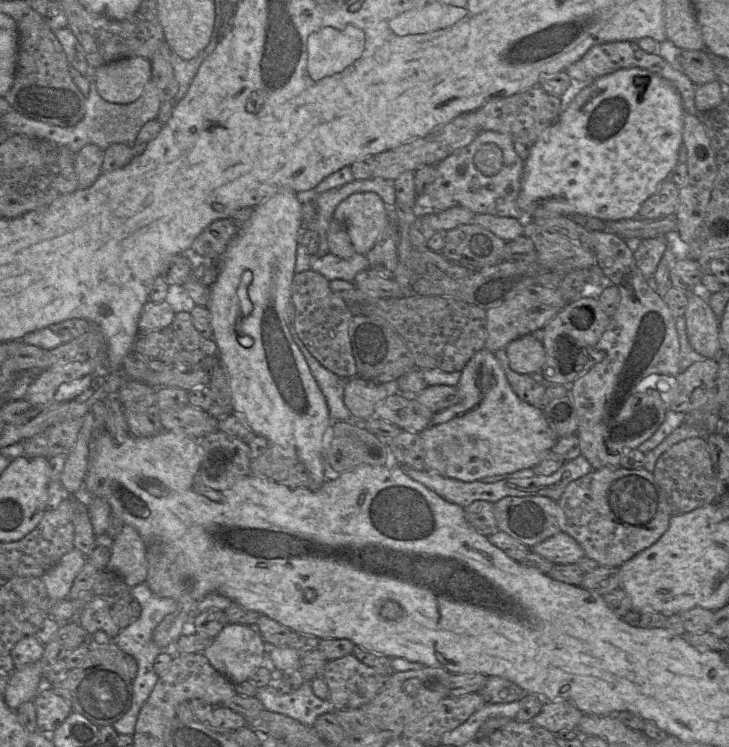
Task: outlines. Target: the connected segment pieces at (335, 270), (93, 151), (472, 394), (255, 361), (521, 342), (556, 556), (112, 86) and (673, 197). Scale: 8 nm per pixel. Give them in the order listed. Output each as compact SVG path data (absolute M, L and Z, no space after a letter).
M331 252L322 257L313 257L311 270L323 275L329 282L345 280L353 283L355 276L368 268L365 255L355 254L350 258L339 258Z
M95 144L85 145L75 154L74 167L78 189L92 186L102 173L104 150Z
M486 348L478 351L465 365L457 388L459 402L434 414L429 426L419 434L425 450L424 470L434 471L447 478L472 482L488 476L532 468L556 444L558 438L548 425L542 408L536 408L517 396L495 354Z
M280 191L257 205L251 218L238 230L236 237L216 261L219 274L210 288L207 308L218 358L229 377L232 413L257 436L266 438L270 447L284 450L302 463L312 478L310 488L319 488L326 481L325 456L333 438L333 421L325 398L285 321L286 308L291 303L291 283L296 273L296 249L302 231L301 216L302 203L293 191Z
M533 334L523 335L505 347L510 368L519 374L541 372L545 362L545 349Z
M561 531L531 548L553 564L573 564L585 553L578 542Z
M127 57L96 68L94 82L104 100L129 104L141 96L151 78L152 66L149 59Z
M671 179L664 180L657 191L641 206L638 217L661 219L674 216L677 210L680 188Z

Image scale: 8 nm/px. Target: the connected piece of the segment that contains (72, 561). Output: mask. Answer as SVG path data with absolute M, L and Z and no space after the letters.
M73 548L46 571L41 579L50 601L68 597L71 586L86 561L87 557L80 550Z

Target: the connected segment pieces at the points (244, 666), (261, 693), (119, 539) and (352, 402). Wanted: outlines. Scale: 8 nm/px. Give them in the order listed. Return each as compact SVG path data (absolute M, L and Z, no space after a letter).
M227 624L203 651L210 664L234 684L239 684L267 663L268 645L255 627Z
M305 681L300 688L287 694L279 692L269 683L257 690L256 698L266 710L286 715L310 727L322 714L335 711L332 702L313 693L311 681Z
M125 524L113 540L106 569L120 575L130 588L145 582L148 572L146 544L135 528Z
M359 377L344 380L343 401L351 417L357 420L371 418L382 400L398 393L396 381L379 384Z

